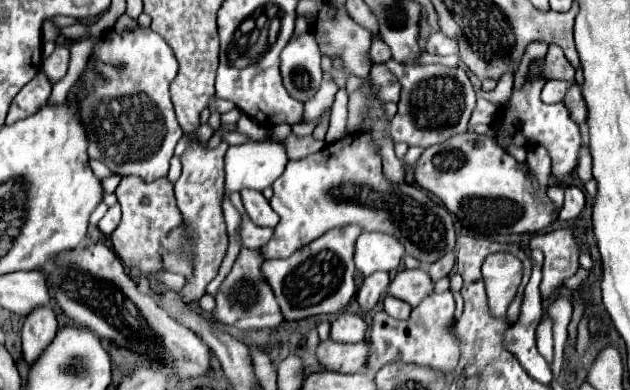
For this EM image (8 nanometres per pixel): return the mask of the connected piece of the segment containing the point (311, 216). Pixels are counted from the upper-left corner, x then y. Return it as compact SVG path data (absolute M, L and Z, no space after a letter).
M360 132L328 144L312 156L288 160L284 174L272 188L274 196L270 206L280 216L280 222L274 228L272 240L260 248L264 260L288 258L328 230L348 224L358 224L366 232L384 232L398 238L406 252L416 256L424 266L452 252L456 244L454 220L444 204L416 184L388 180L382 174L380 154L372 140Z

